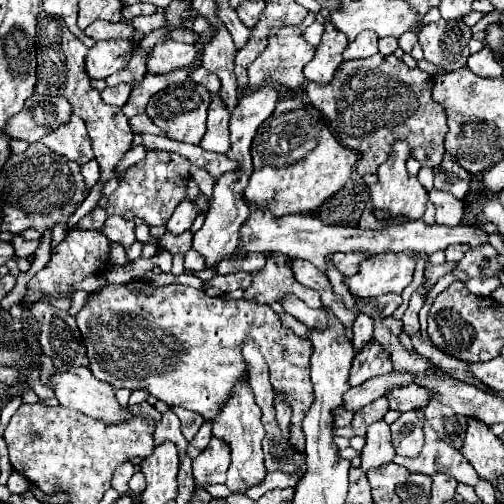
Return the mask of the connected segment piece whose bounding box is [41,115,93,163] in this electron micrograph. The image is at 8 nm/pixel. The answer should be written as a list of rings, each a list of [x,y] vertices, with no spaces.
[[[73,115],[67,123],[59,125],[59,129],[45,135],[41,141],[51,151],[55,151],[67,159],[75,159],[77,163],[87,163],[93,159],[93,149],[89,143],[85,123],[77,115]]]

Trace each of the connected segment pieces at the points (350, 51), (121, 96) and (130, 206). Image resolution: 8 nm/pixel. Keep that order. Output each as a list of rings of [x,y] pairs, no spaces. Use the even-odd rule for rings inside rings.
[[[363,31],[357,35],[355,41],[351,41],[343,53],[343,59],[363,59],[377,53],[377,35],[373,31]]]
[[[123,83],[123,85],[117,85],[117,87],[107,87],[101,97],[105,103],[109,105],[115,105],[115,107],[123,107],[129,99],[129,93],[131,93],[131,85]]]
[[[149,151],[141,163],[131,165],[125,171],[123,179],[119,181],[119,189],[113,195],[109,195],[107,213],[109,215],[123,215],[125,211],[133,211],[149,227],[151,225],[167,225],[175,207],[185,197],[187,179],[191,177],[189,169],[191,169],[191,163],[177,153]]]

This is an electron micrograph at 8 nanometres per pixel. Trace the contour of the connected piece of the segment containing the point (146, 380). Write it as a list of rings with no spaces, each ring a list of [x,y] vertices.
[[[131,281],[123,285],[109,285],[97,293],[89,295],[89,301],[77,313],[77,327],[85,339],[89,369],[91,373],[113,385],[115,389],[127,387],[131,391],[145,389],[155,395],[159,401],[165,401],[169,407],[183,407],[199,413],[205,421],[215,419],[221,413],[223,405],[233,395],[233,387],[239,381],[249,381],[249,365],[243,357],[245,339],[253,339],[269,365],[271,385],[275,395],[281,395],[291,407],[291,443],[297,451],[303,453],[305,439],[301,431],[303,415],[314,401],[314,392],[309,379],[309,359],[311,343],[297,337],[287,325],[279,321],[279,315],[269,305],[257,305],[245,299],[227,301],[219,297],[209,297],[205,291],[185,287],[185,285],[165,285],[151,287],[143,281]]]

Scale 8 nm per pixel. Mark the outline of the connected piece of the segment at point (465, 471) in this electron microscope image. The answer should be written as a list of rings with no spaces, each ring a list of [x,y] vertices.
[[[425,421],[425,445],[415,459],[407,457],[395,457],[395,463],[407,467],[409,471],[419,471],[425,475],[435,475],[435,473],[445,473],[459,483],[475,487],[479,481],[477,471],[471,467],[471,463],[461,455],[459,449],[451,447],[445,443]]]

